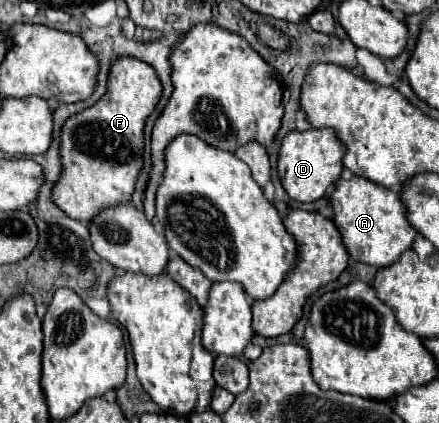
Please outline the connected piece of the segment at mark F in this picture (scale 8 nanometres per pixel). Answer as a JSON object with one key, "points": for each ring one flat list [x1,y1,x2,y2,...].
{"points":[[131,56,111,64,107,92,89,108,73,114,61,126,61,174,51,190,51,200,71,218,89,222,101,206,129,202,143,166,143,126,161,96,155,70]]}

